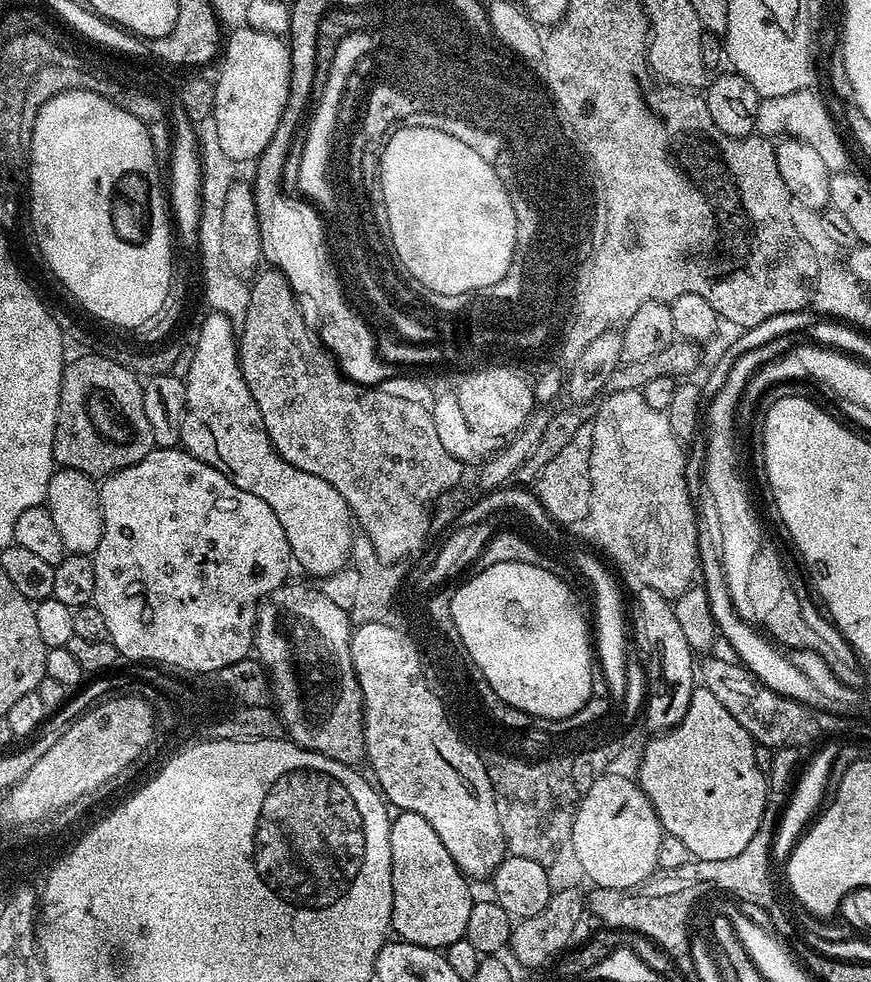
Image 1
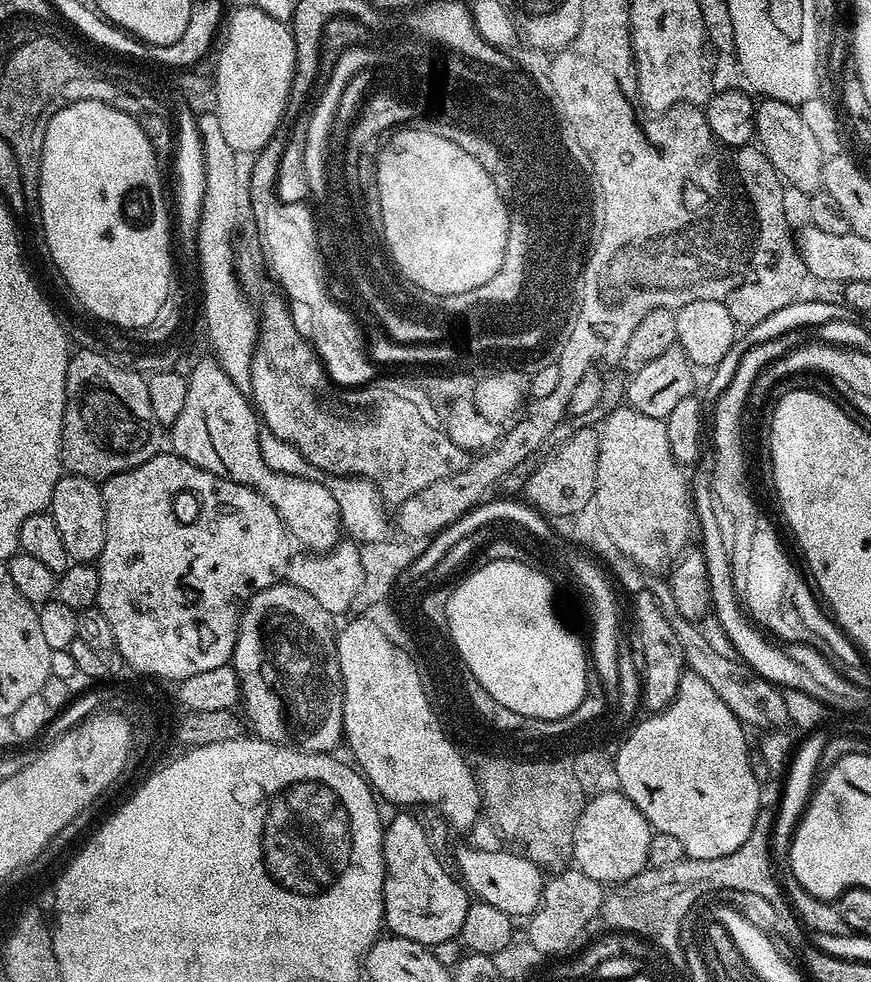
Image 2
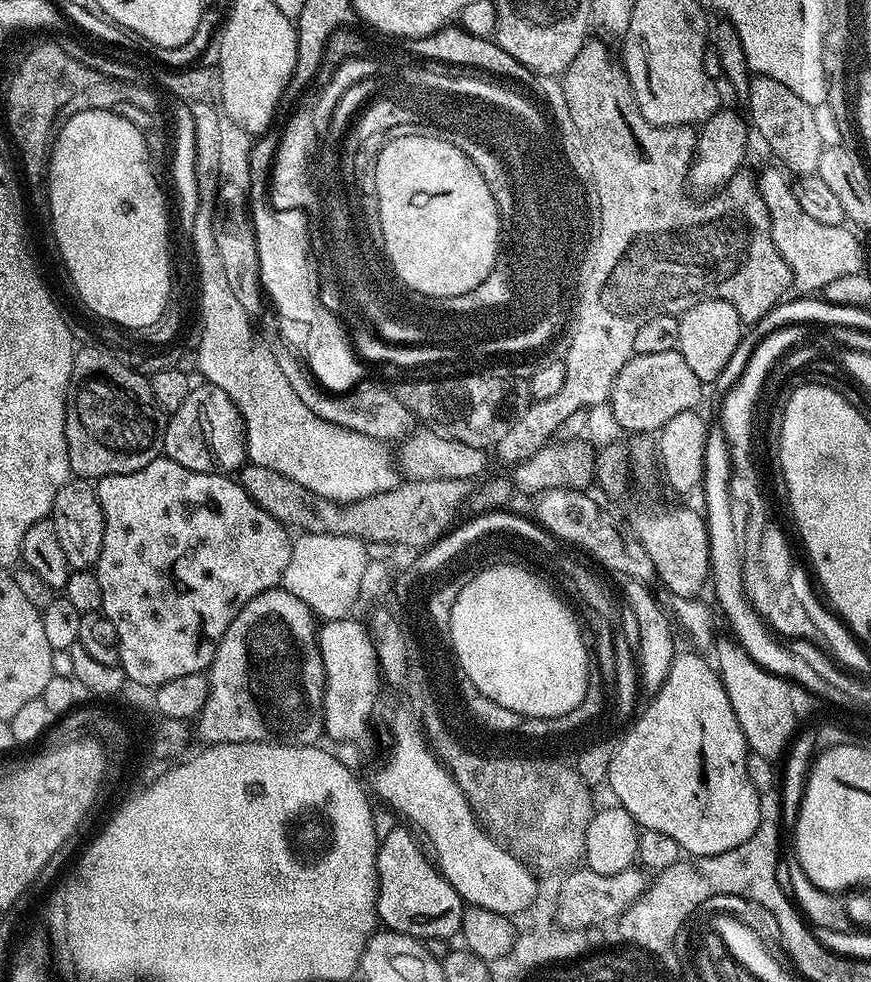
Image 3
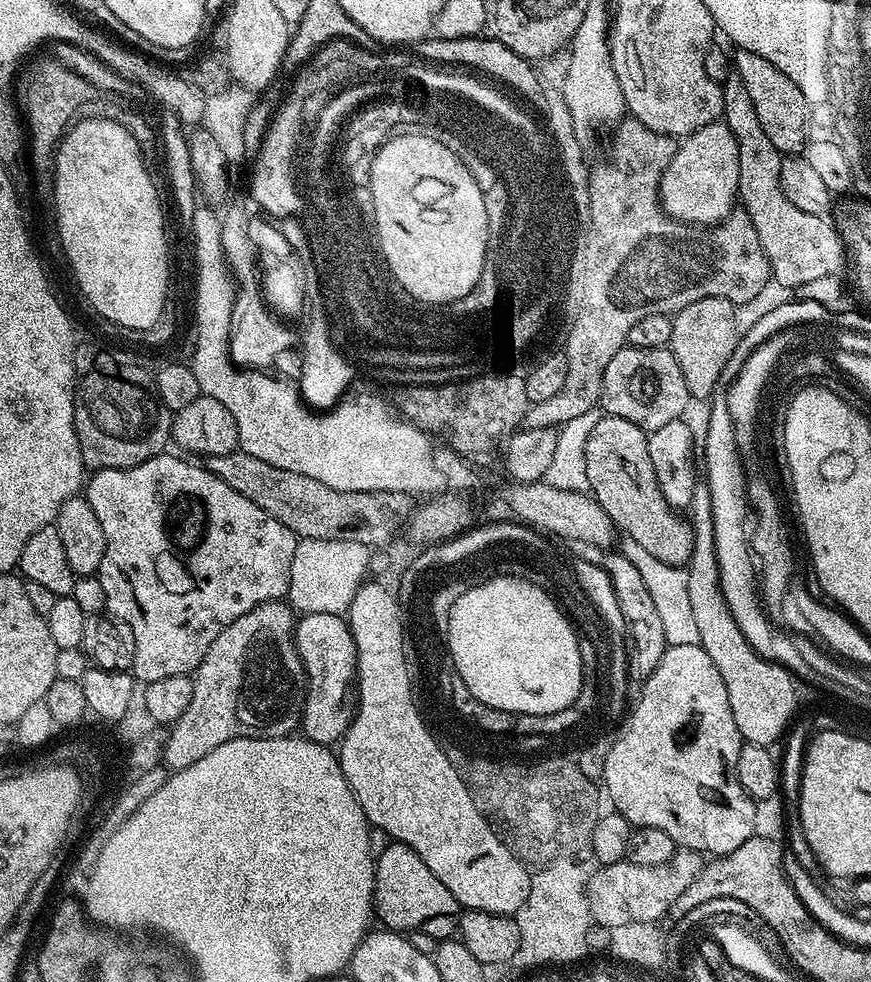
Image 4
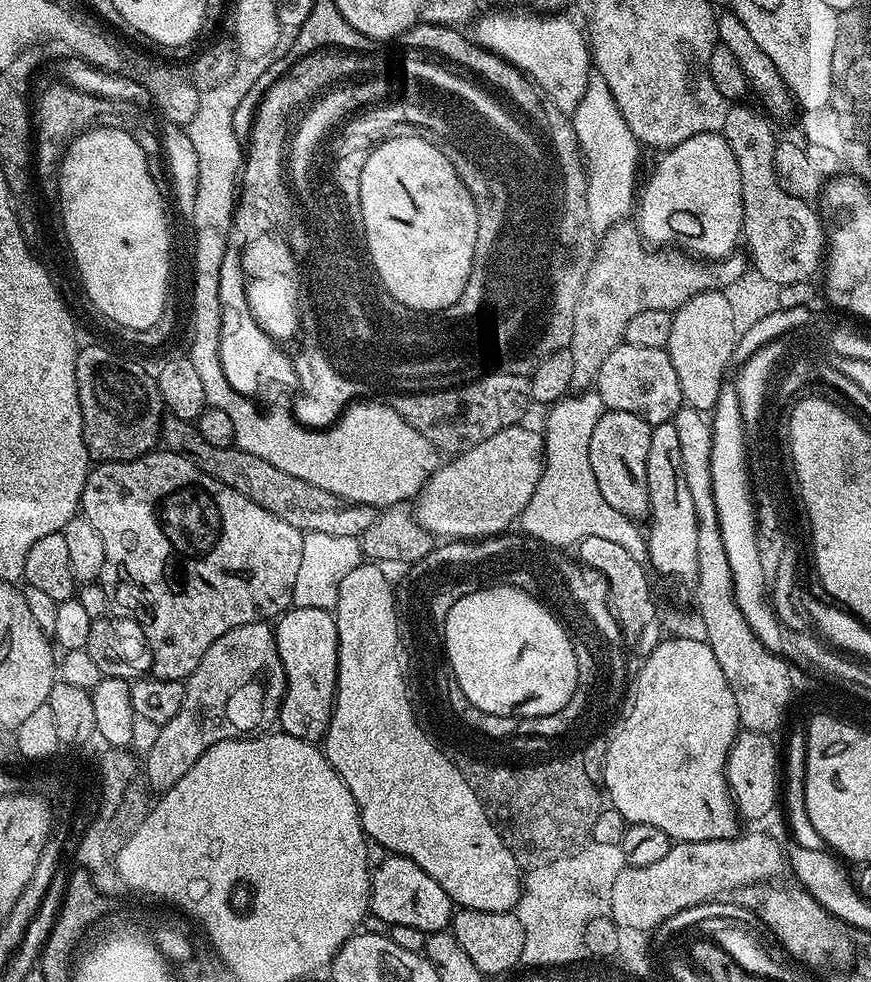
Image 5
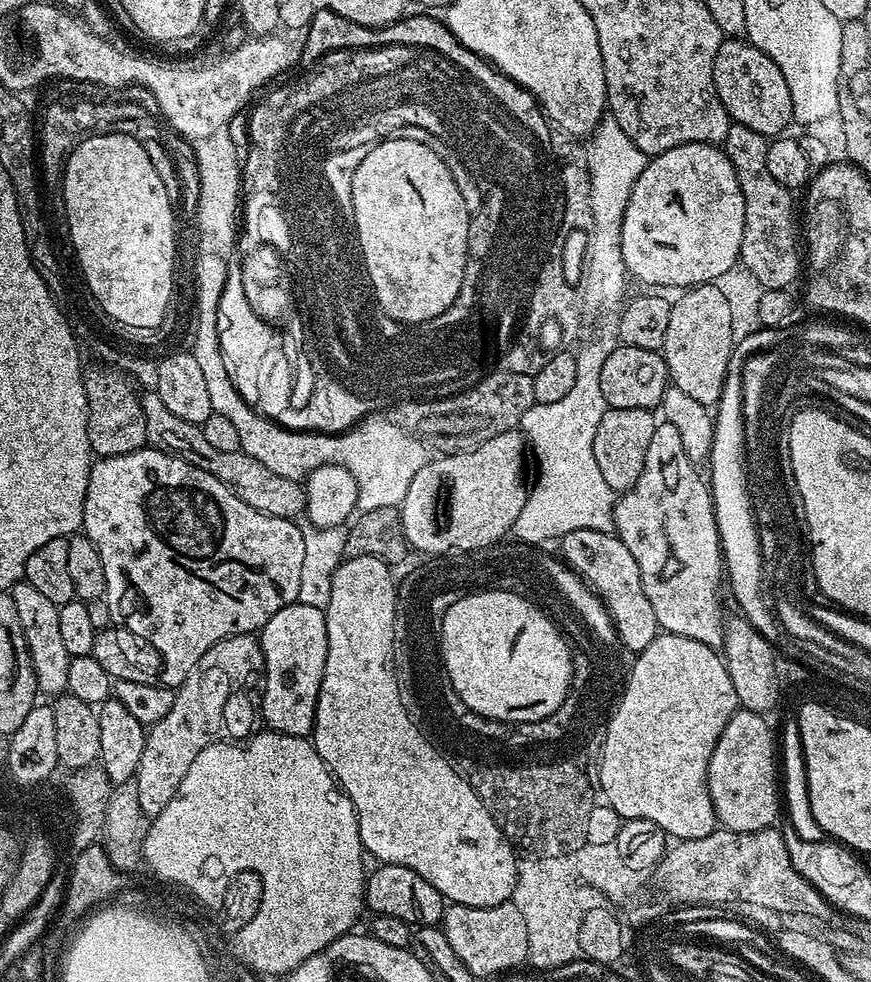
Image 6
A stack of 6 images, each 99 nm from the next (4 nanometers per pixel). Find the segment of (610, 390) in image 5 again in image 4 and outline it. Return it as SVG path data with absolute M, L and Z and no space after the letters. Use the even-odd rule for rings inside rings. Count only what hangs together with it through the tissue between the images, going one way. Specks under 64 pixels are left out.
M620 348L603 375L601 407L607 415L626 418L645 432L653 432L681 419L692 402L681 366L667 348Z

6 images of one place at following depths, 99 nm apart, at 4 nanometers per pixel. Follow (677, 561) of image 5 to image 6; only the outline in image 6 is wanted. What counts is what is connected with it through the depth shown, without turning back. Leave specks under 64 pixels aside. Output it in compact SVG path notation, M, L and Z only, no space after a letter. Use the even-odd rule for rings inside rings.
M665 422L657 423L654 430L654 438L650 438L650 450L646 450L646 462L642 474L638 478L638 482L626 494L628 500L628 508L620 508L620 506L613 507L612 510L612 523L614 525L615 535L619 536L622 543L626 546L626 550L630 550L630 554L634 554L634 562L638 562L638 570L642 574L642 590L646 590L646 598L650 598L650 606L654 606L654 615L658 617L661 629L664 632L669 632L675 636L682 638L694 638L698 642L702 642L706 646L714 649L719 649L724 642L724 625L726 621L726 613L724 608L720 605L720 584L722 588L722 581L725 579L726 573L724 570L724 554L720 551L720 535L718 534L718 526L716 525L716 512L708 506L708 516L706 514L706 480L700 477L699 467L687 456L685 447L682 446L681 435L678 434L677 427ZM670 544L676 550L676 556L684 562L684 572L680 580L658 580L658 576L654 576L660 566L666 560L666 552L664 546Z

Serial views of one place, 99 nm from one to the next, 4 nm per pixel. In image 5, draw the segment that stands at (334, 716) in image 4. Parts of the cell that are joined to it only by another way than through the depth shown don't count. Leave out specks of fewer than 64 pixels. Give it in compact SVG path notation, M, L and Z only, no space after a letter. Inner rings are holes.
M291 607L275 621L276 645L286 670L286 690L280 707L279 731L299 740L323 741L332 717L332 703L336 701L336 675L338 674L338 626L336 617L326 609Z

